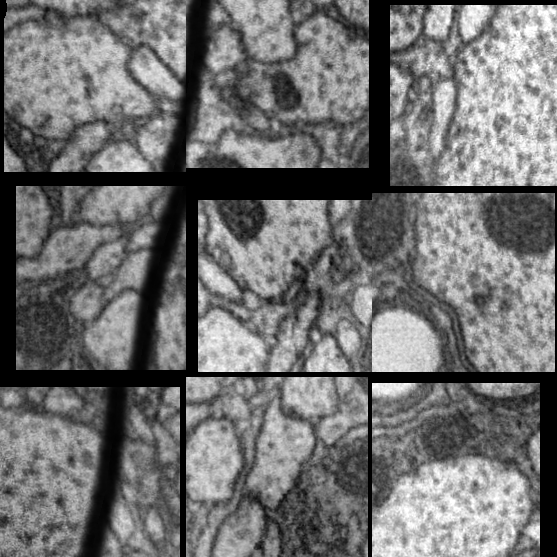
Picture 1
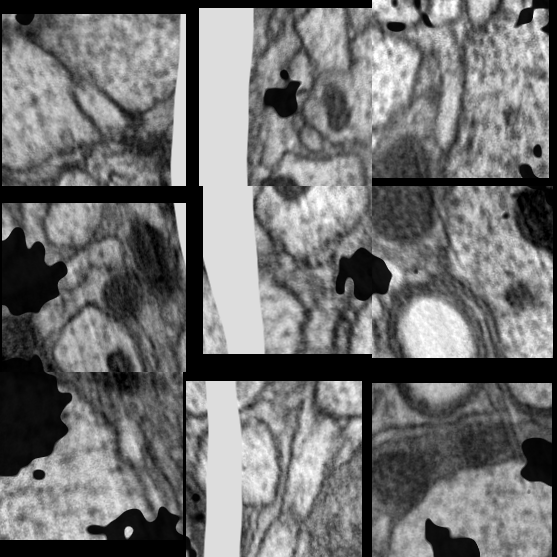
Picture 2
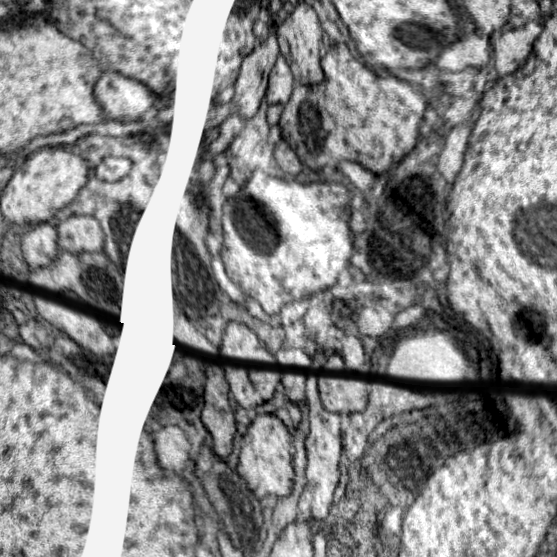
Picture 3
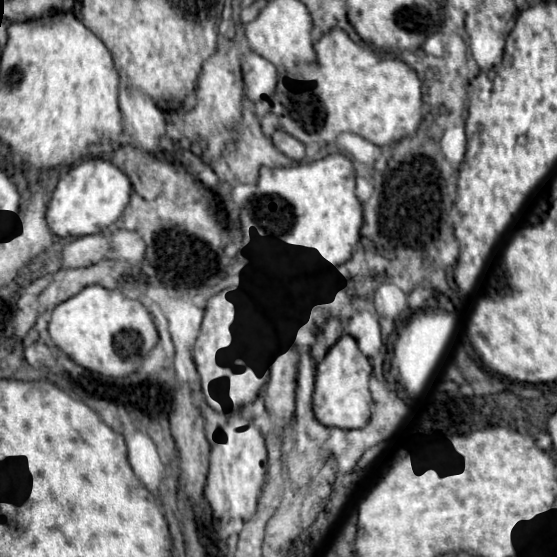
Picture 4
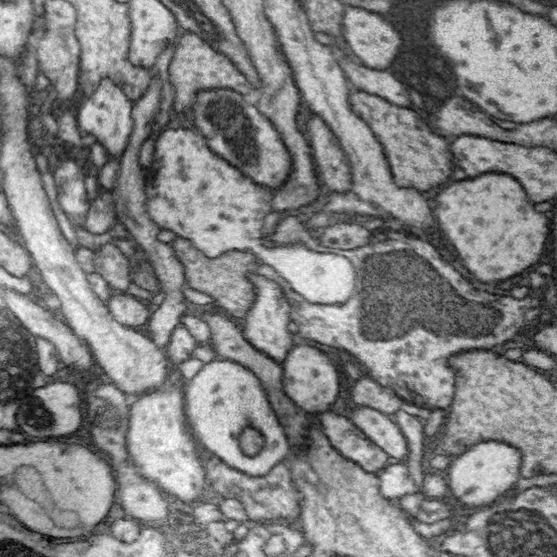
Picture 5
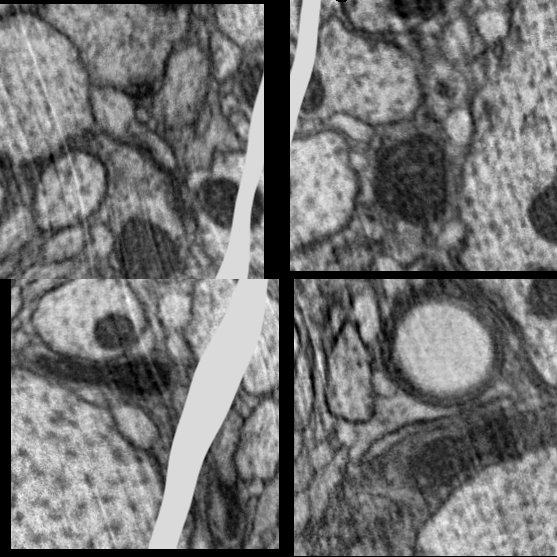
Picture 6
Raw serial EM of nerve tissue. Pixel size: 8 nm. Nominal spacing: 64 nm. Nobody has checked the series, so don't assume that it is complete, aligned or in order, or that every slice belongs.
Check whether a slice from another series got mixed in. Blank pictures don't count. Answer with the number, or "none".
5

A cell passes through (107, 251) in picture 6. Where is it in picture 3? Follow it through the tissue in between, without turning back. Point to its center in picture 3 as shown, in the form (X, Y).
(83, 232)

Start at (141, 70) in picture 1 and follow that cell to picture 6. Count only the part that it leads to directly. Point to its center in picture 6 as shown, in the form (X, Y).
(118, 116)

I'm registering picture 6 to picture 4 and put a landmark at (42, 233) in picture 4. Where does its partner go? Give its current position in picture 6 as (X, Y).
(25, 227)

